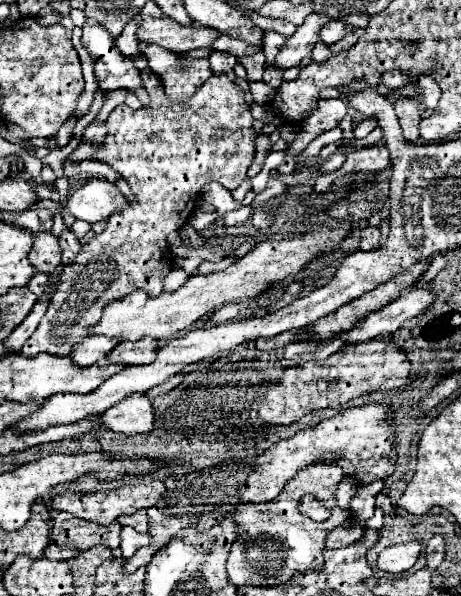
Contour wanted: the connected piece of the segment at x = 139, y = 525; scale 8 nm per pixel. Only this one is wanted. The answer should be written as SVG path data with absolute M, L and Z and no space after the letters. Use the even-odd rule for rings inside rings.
M140 509L132 515L122 515L120 519L120 525L130 525L134 527L138 533L146 533L148 531L148 517L146 517L146 509Z

